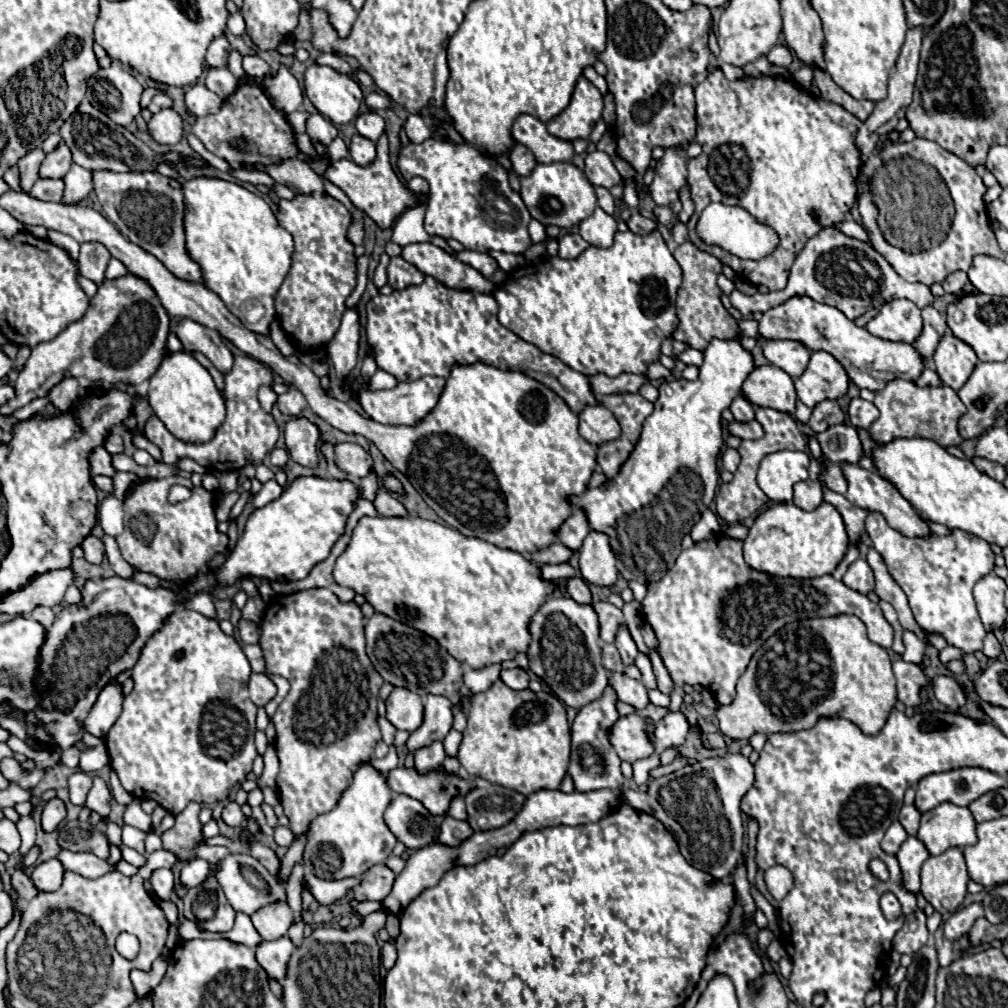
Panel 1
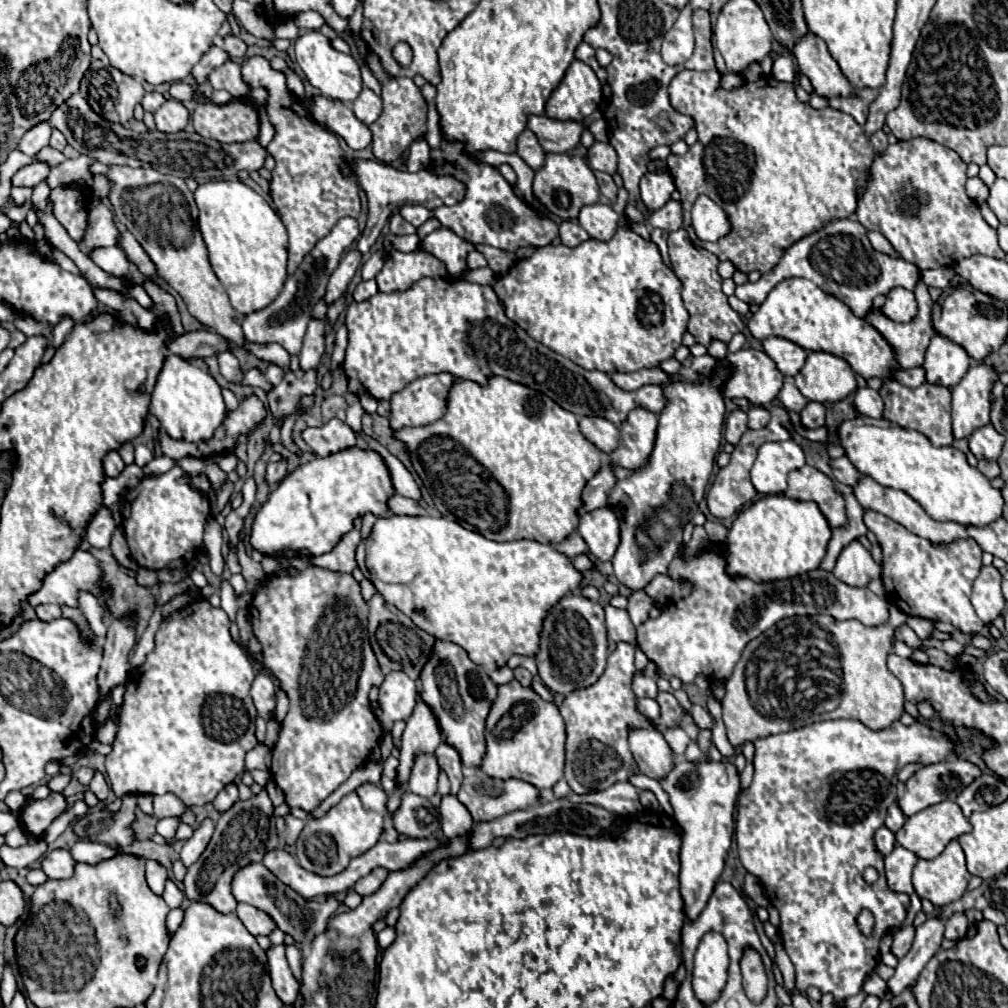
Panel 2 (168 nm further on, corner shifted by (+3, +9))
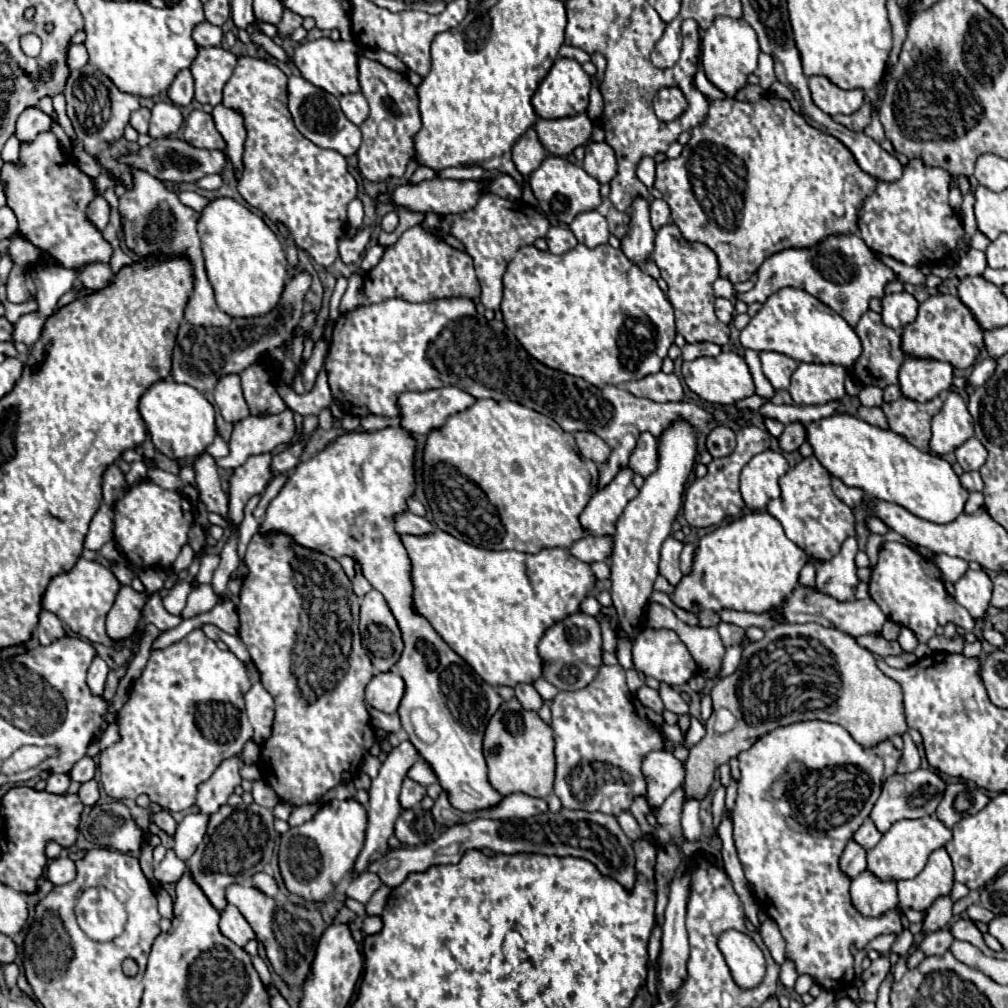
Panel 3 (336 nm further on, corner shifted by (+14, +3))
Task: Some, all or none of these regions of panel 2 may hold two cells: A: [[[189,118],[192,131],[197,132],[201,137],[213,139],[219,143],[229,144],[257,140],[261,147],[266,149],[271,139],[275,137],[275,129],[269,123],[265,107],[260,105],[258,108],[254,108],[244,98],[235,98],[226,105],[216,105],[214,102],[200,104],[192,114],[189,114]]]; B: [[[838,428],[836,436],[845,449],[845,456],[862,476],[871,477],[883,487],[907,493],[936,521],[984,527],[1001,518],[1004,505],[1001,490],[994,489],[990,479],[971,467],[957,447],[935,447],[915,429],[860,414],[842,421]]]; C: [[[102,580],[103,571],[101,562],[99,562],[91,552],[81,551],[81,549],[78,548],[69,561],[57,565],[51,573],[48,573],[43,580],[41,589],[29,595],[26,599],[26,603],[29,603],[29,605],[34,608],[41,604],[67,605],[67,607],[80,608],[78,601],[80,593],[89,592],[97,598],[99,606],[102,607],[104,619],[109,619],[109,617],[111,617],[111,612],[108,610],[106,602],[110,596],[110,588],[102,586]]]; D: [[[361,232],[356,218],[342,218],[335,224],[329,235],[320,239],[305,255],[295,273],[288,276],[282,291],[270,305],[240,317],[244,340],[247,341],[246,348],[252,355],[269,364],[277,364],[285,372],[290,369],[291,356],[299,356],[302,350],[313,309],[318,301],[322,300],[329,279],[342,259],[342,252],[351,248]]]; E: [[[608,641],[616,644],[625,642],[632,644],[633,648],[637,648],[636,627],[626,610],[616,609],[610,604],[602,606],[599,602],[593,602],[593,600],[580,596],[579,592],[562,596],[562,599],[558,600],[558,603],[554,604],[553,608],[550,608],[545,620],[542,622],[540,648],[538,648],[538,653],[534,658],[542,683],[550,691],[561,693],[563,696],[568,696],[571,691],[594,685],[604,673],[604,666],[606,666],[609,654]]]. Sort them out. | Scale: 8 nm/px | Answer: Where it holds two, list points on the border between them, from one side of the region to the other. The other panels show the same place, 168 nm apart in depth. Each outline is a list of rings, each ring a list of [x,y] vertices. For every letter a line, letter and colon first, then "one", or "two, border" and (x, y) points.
A: two, border (256, 108), (259, 121), (257, 139)
B: one
C: one
D: two, border (247, 345), (265, 345), (276, 342), (291, 355)
E: two, border (604, 606), (606, 635), (609, 640)

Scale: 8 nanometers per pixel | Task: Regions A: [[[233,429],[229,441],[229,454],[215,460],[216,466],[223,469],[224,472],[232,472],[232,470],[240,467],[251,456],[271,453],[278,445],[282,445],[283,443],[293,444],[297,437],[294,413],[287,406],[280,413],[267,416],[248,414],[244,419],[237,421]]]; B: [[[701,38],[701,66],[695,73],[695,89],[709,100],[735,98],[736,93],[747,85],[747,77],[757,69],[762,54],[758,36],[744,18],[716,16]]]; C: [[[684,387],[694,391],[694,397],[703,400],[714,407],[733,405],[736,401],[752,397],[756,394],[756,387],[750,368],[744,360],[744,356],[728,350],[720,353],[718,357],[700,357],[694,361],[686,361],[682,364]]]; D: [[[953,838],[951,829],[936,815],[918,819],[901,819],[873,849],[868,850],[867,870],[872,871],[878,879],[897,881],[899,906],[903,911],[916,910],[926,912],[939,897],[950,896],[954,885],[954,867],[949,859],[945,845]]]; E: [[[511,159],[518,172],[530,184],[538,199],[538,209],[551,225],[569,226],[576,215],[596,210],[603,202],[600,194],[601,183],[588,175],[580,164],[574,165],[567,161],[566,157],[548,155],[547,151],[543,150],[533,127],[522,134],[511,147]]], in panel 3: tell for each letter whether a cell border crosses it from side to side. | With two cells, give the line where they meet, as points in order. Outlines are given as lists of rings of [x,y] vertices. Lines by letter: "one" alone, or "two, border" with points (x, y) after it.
A: one
B: two, border (700, 69), (712, 82), (727, 97)
C: one
D: two, border (944, 847), (936, 848), (929, 855), (923, 867), (912, 878), (904, 878), (897, 881)
E: two, border (548, 155), (537, 167), (526, 179)

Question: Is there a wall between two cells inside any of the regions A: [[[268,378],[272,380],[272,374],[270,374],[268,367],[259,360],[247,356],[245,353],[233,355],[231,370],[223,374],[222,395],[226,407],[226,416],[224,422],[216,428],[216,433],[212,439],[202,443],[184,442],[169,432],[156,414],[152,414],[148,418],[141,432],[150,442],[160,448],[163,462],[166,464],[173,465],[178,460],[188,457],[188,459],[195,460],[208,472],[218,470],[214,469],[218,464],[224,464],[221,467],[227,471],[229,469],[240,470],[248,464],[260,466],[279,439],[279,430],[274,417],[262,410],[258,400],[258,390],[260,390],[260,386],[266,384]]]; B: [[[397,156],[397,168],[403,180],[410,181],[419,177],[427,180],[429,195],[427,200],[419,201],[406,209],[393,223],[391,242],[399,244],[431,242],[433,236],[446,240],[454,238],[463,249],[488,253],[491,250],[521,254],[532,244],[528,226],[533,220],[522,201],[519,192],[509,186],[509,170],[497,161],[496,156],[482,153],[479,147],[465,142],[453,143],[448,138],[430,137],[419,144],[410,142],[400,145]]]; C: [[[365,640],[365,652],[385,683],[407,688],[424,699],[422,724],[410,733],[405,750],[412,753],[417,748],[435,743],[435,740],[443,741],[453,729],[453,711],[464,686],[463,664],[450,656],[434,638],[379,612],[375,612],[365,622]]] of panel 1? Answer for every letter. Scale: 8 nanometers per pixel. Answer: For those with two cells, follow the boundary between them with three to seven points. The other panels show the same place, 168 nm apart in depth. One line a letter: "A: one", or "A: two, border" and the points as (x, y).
A: one
B: two, border (427, 200), (423, 224), (424, 228), (432, 236)
C: two, border (424, 699), (429, 694), (441, 694), (457, 702)

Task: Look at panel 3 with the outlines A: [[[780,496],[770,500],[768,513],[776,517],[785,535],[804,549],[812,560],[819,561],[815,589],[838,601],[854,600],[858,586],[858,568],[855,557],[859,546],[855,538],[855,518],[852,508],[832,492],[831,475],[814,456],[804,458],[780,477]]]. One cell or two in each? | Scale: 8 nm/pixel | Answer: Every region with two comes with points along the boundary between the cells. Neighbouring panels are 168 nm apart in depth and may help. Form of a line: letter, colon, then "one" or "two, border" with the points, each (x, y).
A: two, border (854, 536), (849, 536), (841, 544), (838, 551), (828, 560), (821, 560), (819, 562)

